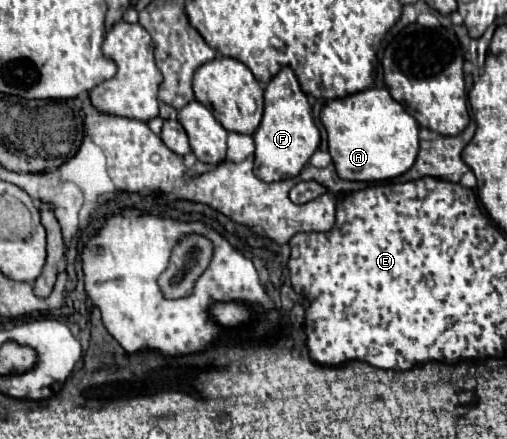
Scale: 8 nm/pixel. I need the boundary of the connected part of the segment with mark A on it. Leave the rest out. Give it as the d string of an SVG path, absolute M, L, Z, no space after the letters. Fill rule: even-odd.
M368 88L344 100L332 100L322 108L320 118L328 132L328 152L342 180L392 180L408 172L416 162L418 122L386 88Z

